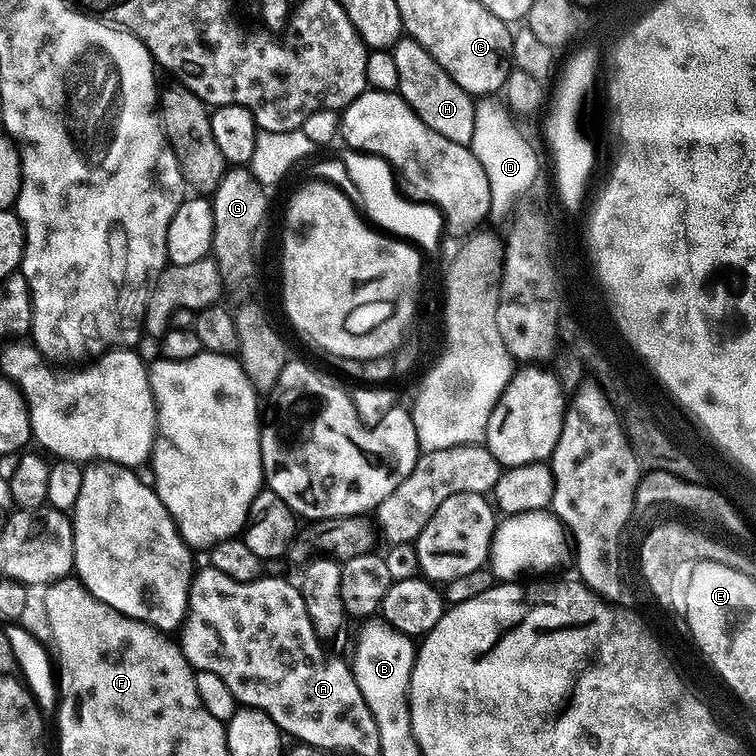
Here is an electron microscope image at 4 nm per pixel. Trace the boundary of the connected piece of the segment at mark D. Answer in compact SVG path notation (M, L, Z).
M484 98L477 103L474 114L474 138L470 147L486 170L486 182L490 182L492 199L491 215L495 217L513 211L521 194L529 189L534 174L542 167L542 160L536 157L531 142L520 133L513 113L509 112L503 103L491 104L492 102L491 99Z

